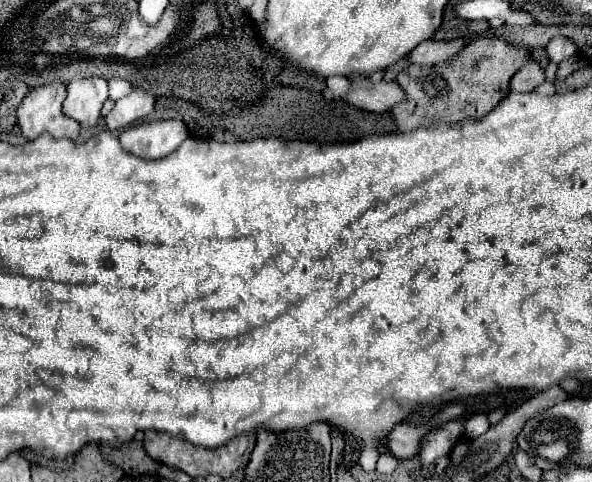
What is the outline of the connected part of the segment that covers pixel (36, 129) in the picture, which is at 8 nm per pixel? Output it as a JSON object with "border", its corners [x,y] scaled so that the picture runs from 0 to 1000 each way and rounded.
{"border":[[[91,168],[84,176],[57,180],[30,218],[27,243],[30,243],[30,263],[44,288],[61,288],[71,276],[84,276],[91,288],[122,288],[128,293],[135,280],[135,255],[111,243],[105,234],[105,210],[111,201],[111,176],[101,168]]]}

